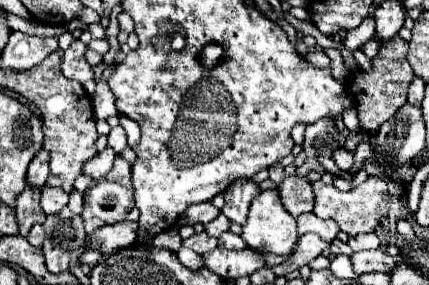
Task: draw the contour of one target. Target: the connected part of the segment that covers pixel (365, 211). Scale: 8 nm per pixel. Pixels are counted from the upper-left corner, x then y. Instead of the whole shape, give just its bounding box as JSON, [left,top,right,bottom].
[312,178,390,236]

